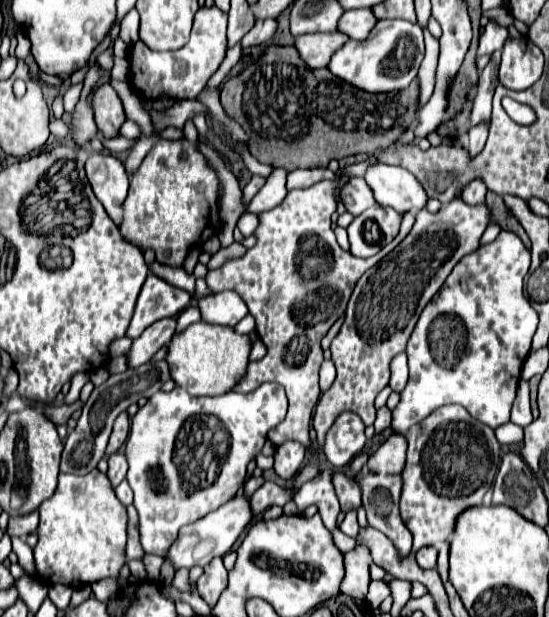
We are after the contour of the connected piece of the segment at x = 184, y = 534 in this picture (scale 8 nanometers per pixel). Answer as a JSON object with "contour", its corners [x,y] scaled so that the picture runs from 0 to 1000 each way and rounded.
{"contour":[[[430,801],[423,810],[415,810],[412,817],[404,817],[397,827],[383,830],[379,836],[364,840],[353,849],[342,849],[328,859],[321,878],[310,885],[306,898],[299,901],[299,908],[306,908],[317,924],[328,921],[350,921],[350,917],[375,917],[386,904],[393,901],[408,901],[412,895],[423,891],[426,878],[434,875],[434,869],[441,865],[441,859],[455,849],[455,843],[463,840],[459,823],[455,823],[455,804],[448,801]]]}

